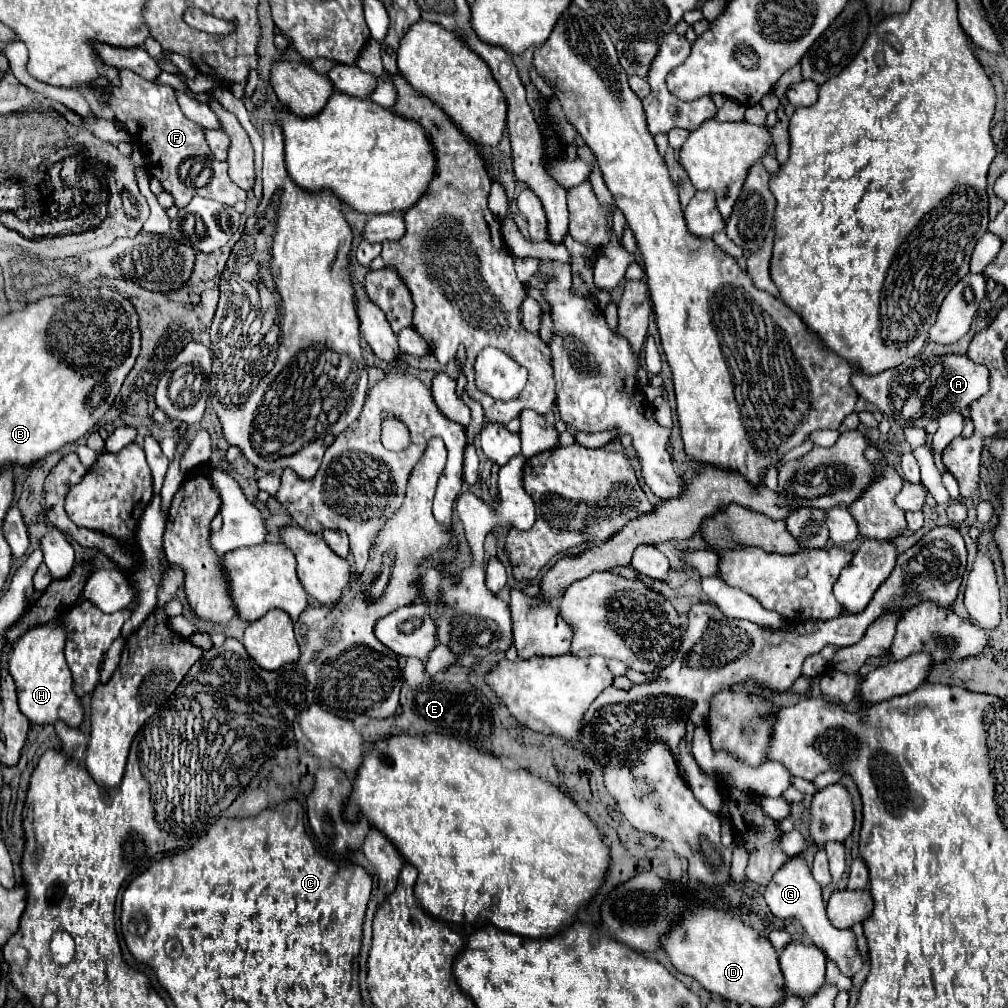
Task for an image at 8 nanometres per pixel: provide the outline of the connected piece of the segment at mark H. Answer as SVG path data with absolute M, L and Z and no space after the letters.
M60 619L30 627L12 647L10 653L10 675L16 681L18 707L30 719L30 723L46 725L64 719L70 727L78 727L84 719L84 707L72 687L72 671L64 659L66 629Z

